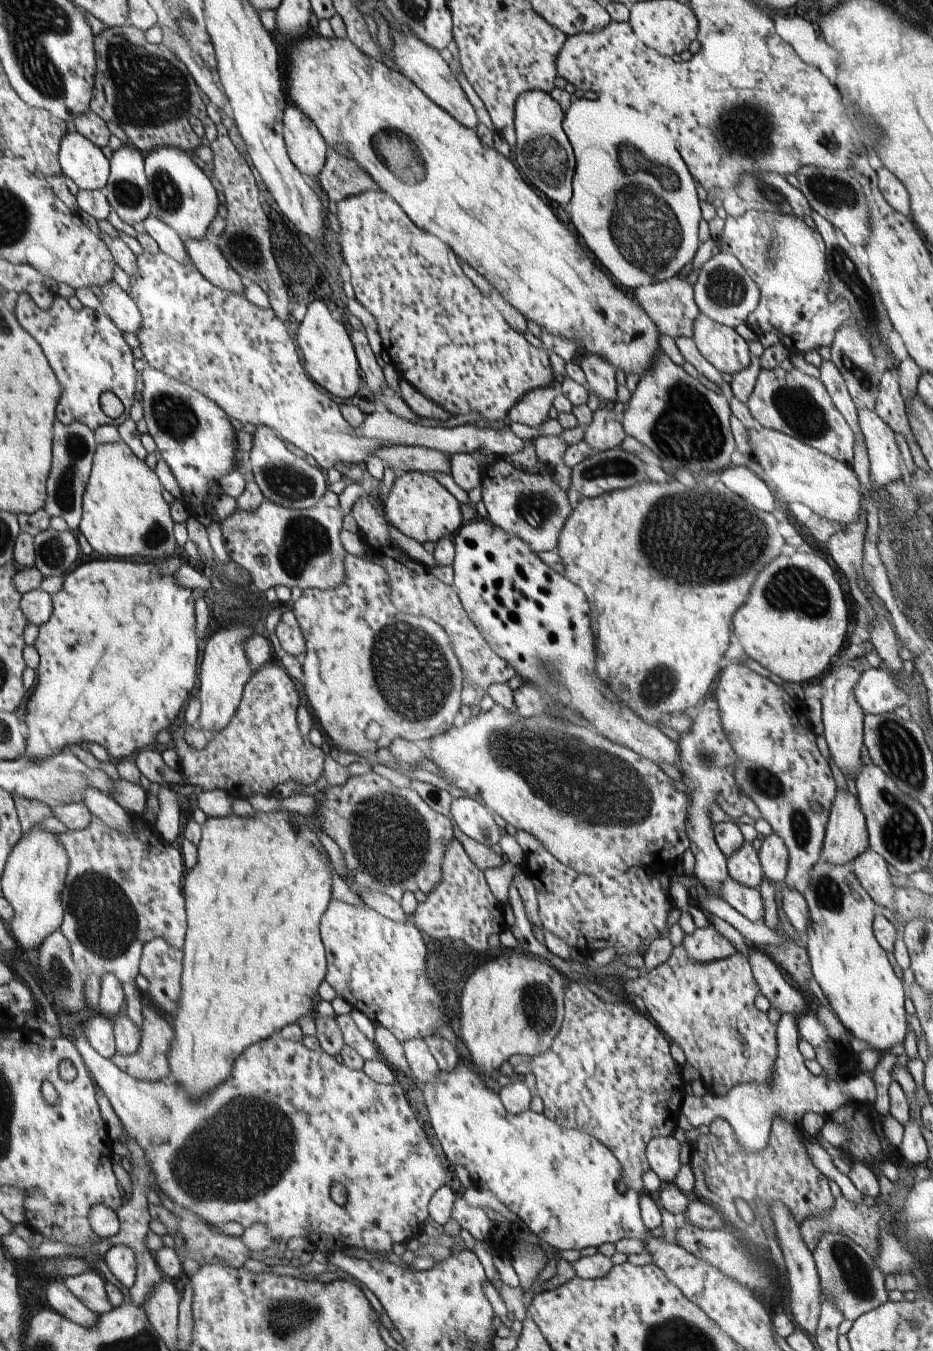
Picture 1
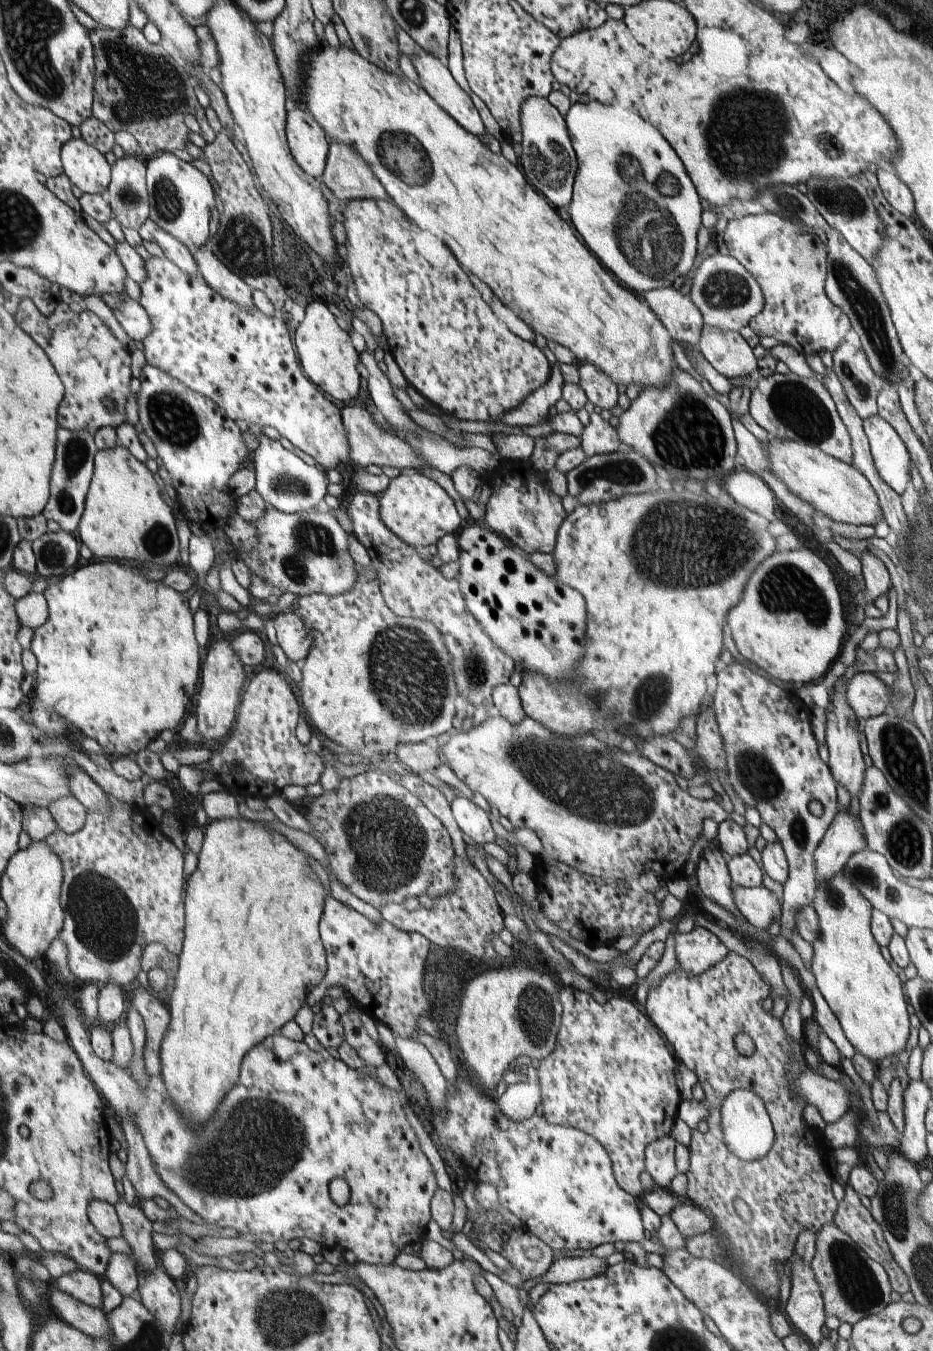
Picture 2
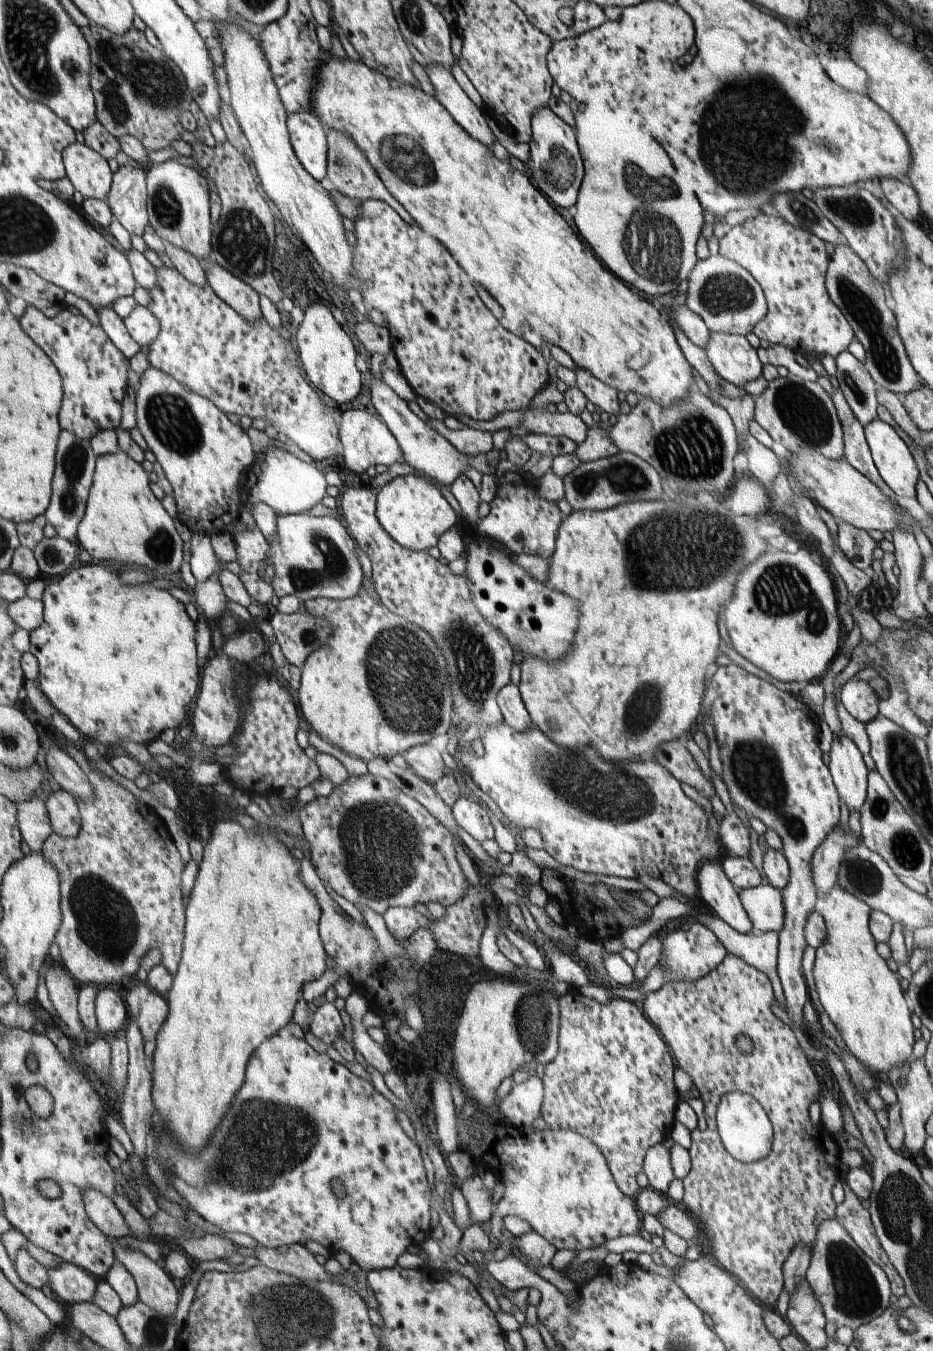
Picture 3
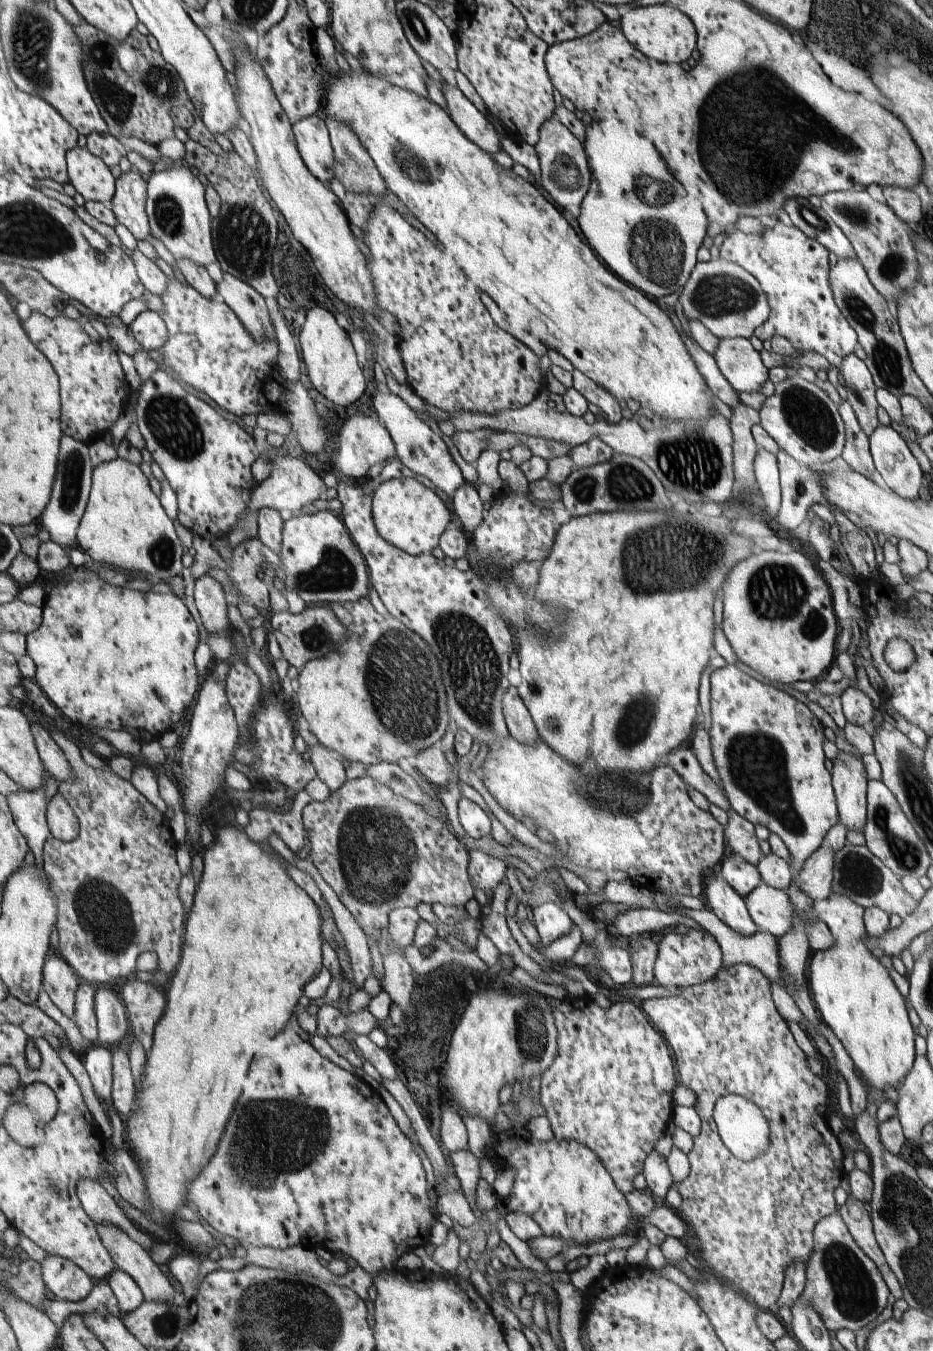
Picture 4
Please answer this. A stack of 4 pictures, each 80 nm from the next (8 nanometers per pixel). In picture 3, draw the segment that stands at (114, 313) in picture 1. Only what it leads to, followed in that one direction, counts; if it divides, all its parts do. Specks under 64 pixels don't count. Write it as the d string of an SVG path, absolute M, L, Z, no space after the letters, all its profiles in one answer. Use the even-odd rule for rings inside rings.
M139 303L128 314L128 317L122 319L130 336L138 342L140 346L150 346L152 341L158 336L159 322L151 313L148 307Z

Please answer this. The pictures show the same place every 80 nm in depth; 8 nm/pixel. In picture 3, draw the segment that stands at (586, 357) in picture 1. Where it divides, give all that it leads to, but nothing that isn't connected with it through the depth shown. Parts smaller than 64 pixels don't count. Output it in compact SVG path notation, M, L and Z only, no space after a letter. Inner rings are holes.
M578 369L575 373L577 376L575 385L586 395L586 398L594 406L602 408L615 418L620 412L617 390L604 384L599 378L592 375L589 370Z

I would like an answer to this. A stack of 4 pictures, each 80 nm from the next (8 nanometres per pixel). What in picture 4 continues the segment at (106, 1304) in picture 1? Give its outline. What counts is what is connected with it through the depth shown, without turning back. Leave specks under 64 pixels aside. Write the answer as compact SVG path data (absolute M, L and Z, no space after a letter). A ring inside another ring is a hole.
M48 1255L41 1262L45 1285L61 1301L84 1300L94 1288L93 1278L71 1260Z

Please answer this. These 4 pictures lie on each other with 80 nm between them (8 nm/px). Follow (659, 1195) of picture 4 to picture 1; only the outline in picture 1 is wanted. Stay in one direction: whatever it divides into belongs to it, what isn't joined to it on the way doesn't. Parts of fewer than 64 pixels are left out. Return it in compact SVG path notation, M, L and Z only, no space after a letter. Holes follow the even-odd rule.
M660 1135L649 1142L646 1154L650 1168L659 1176L663 1185L672 1183L681 1167L681 1150L682 1143L675 1135Z

